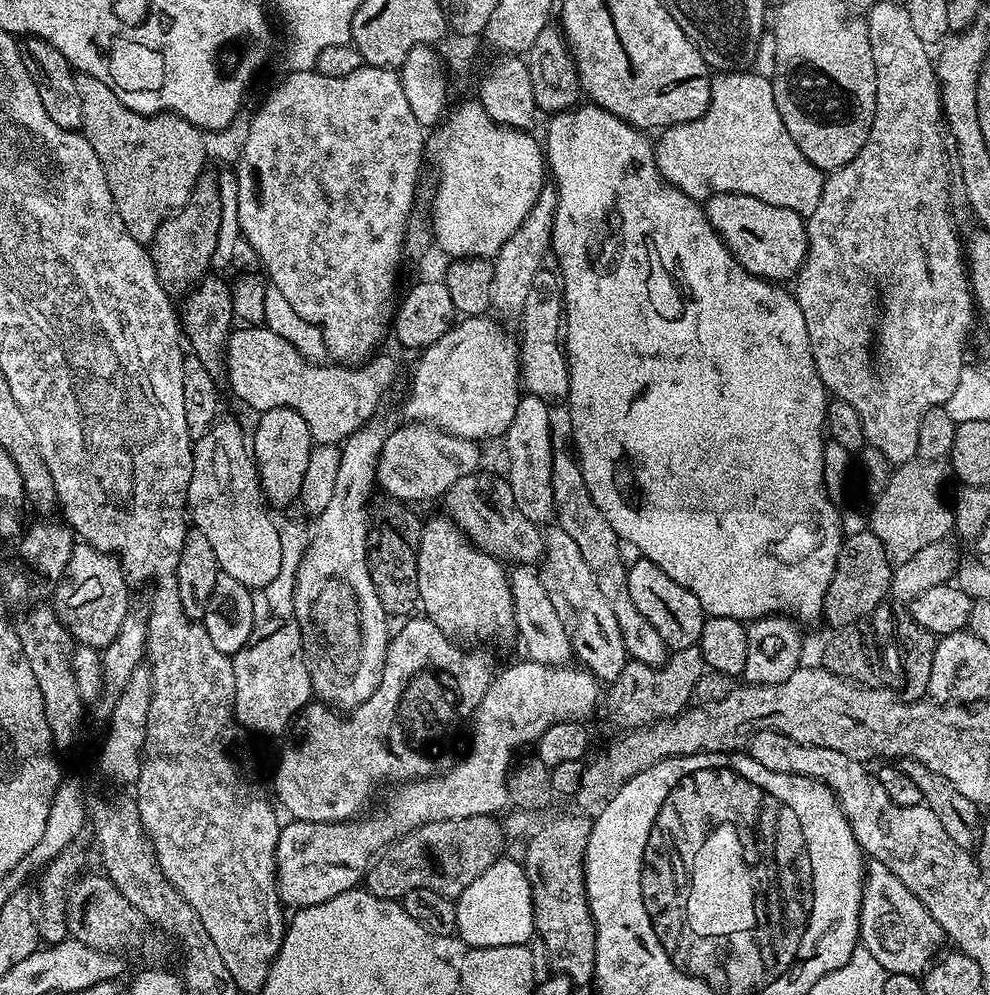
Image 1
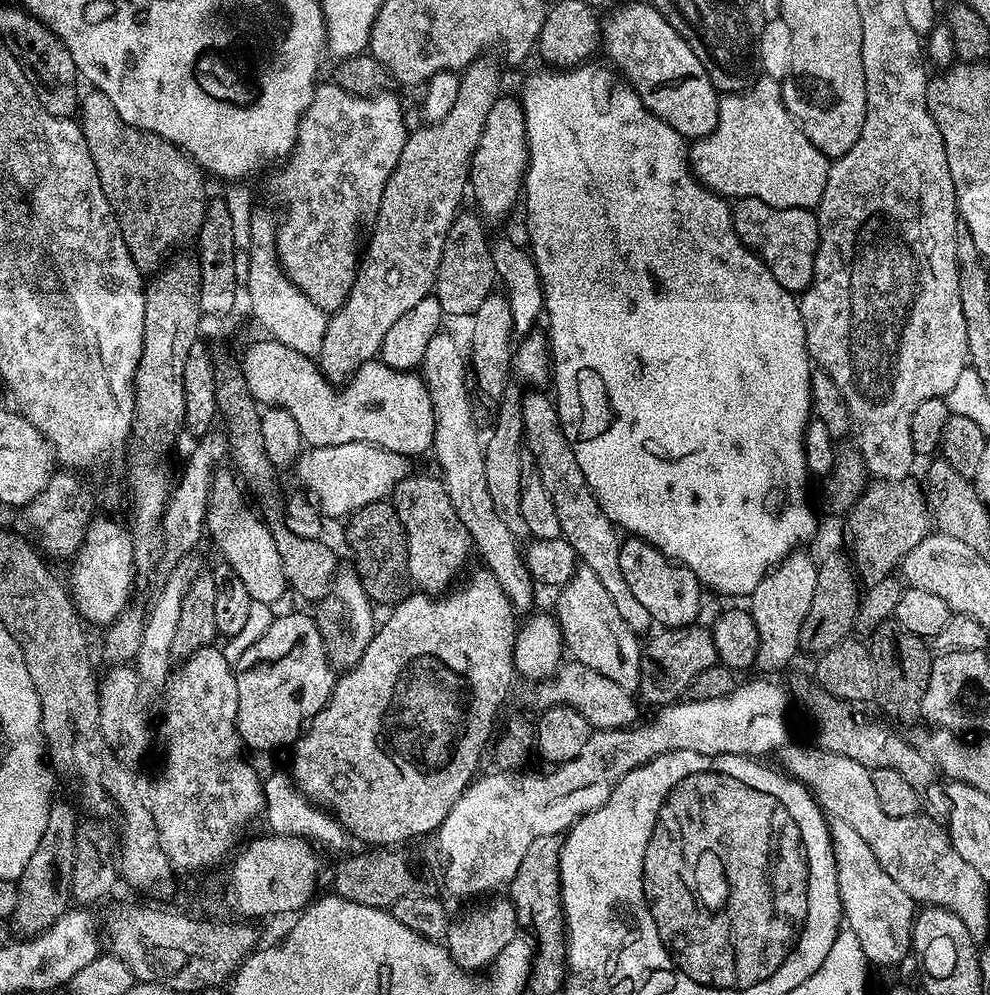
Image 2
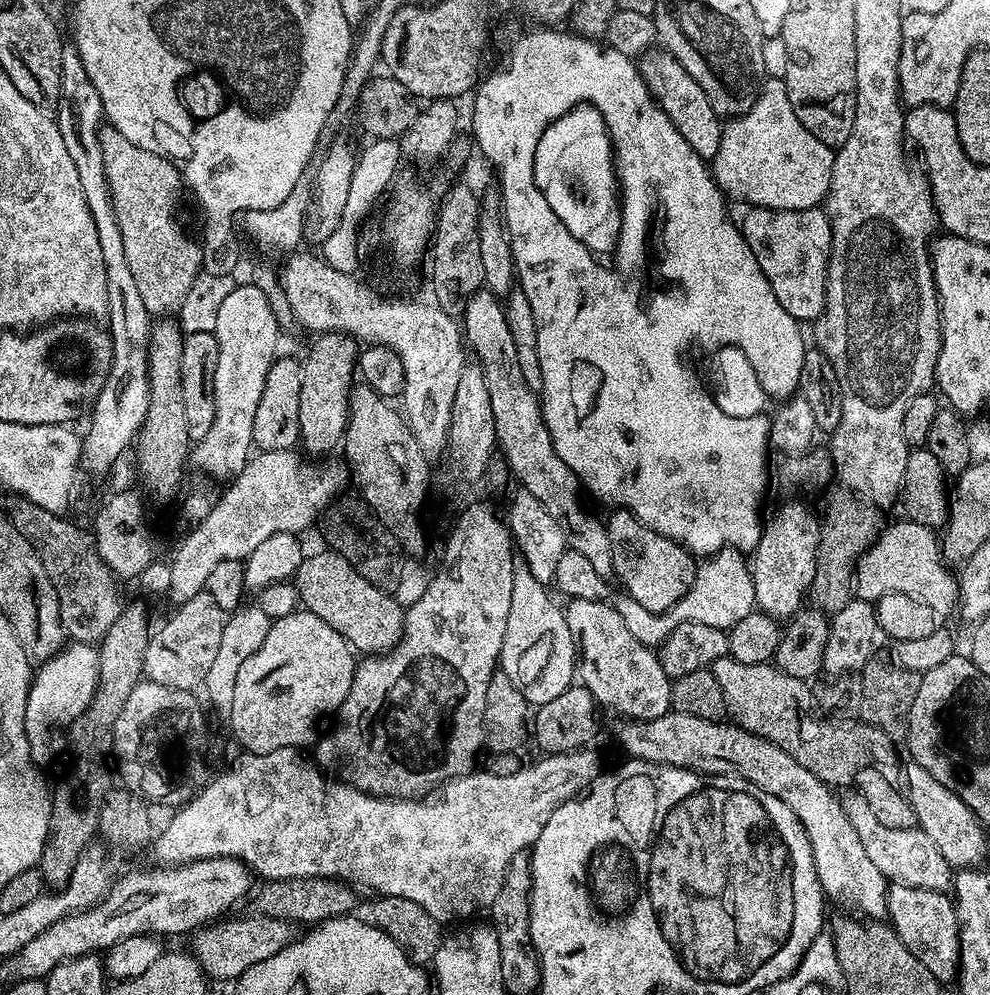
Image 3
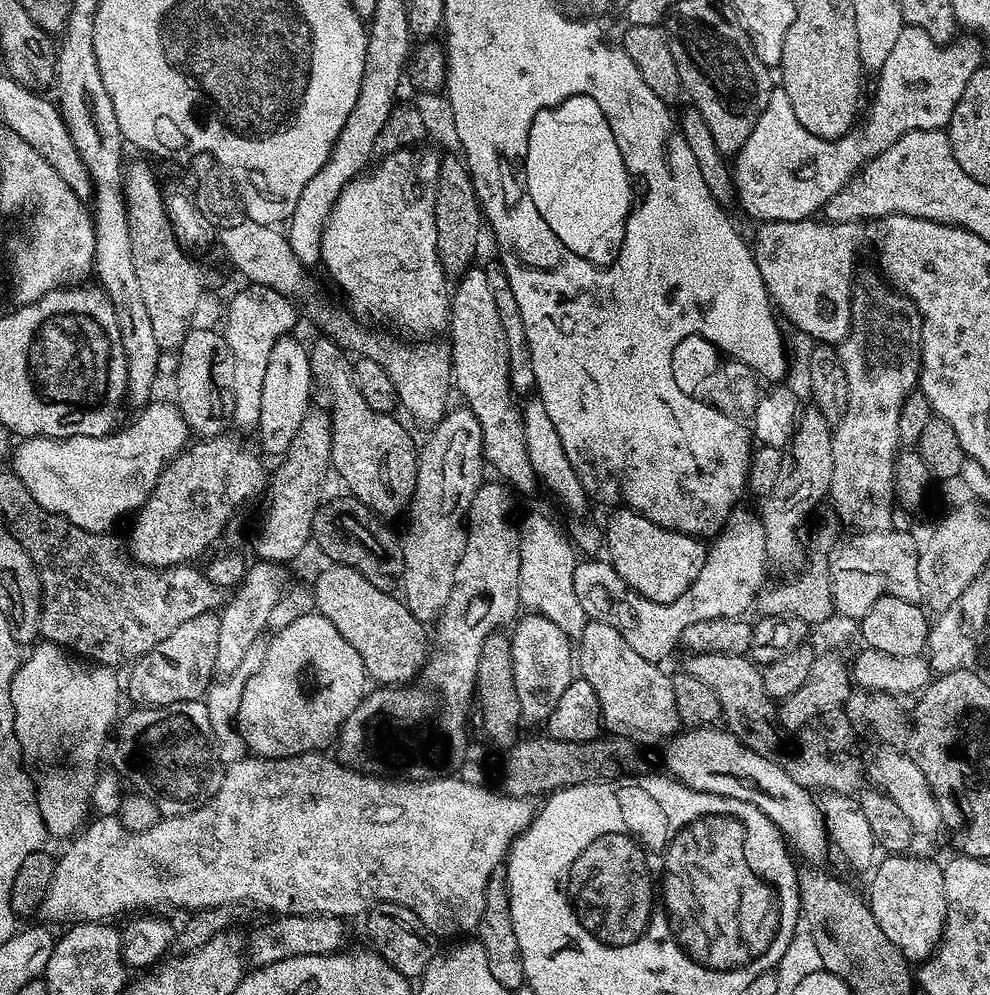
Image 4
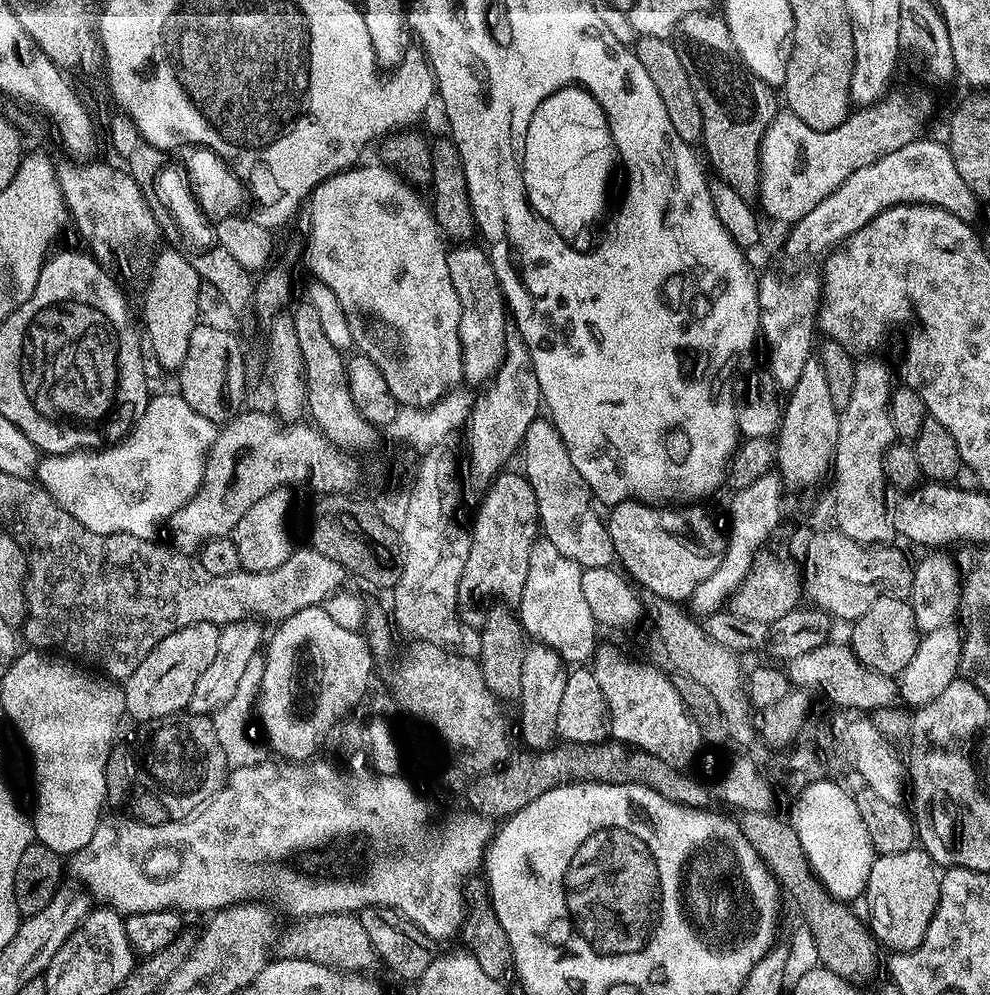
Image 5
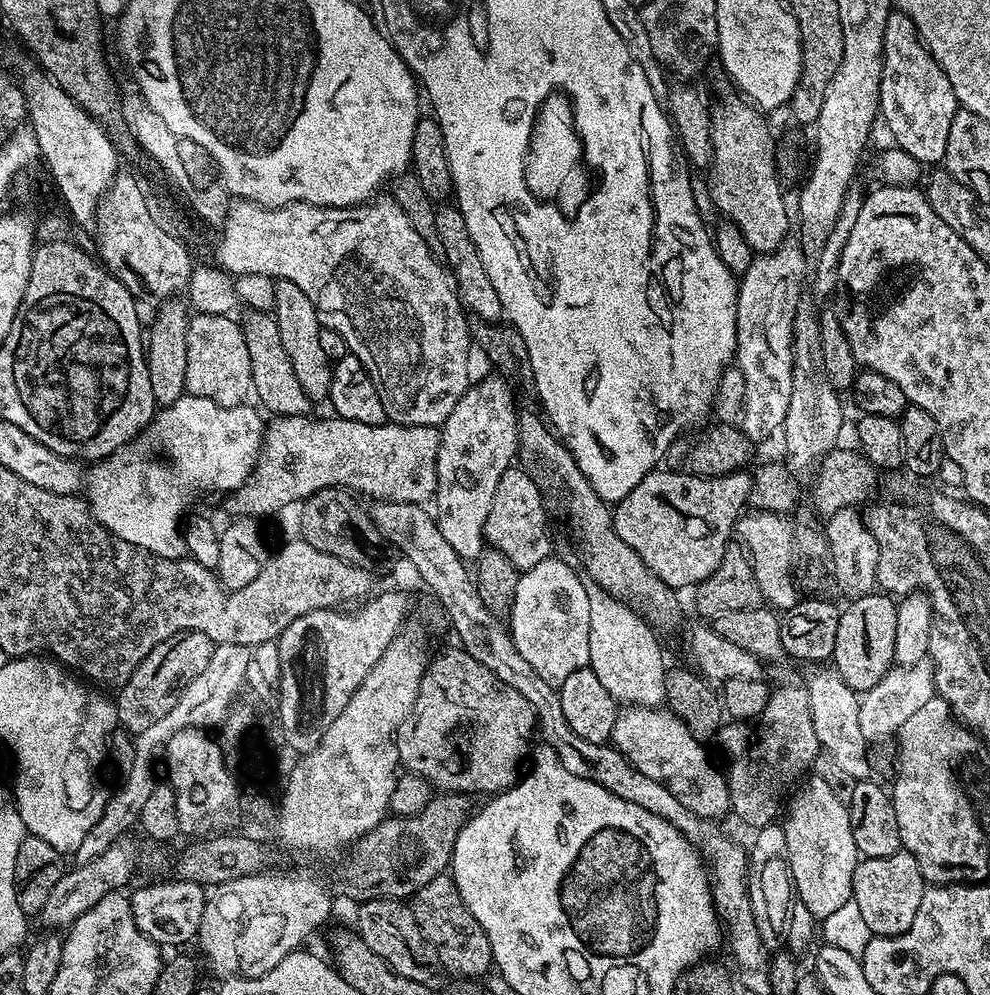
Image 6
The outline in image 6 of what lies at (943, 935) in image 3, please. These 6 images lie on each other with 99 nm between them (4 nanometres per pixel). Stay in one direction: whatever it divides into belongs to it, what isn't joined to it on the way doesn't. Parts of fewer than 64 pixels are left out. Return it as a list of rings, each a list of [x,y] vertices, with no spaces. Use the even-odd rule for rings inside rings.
[[[903,850],[890,858],[861,859],[853,874],[854,899],[872,936],[897,936],[914,926],[914,914],[922,906],[926,881],[920,863]]]

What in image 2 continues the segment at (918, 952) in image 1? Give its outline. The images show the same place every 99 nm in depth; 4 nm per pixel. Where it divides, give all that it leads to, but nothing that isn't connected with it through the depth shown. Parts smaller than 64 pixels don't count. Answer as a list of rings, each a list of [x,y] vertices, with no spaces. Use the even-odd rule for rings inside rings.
[[[823,806],[828,817],[830,843],[836,859],[842,914],[847,924],[858,935],[863,954],[871,965],[896,964],[908,954],[914,940],[916,903],[902,886],[886,873],[858,830],[840,816],[838,810]]]

